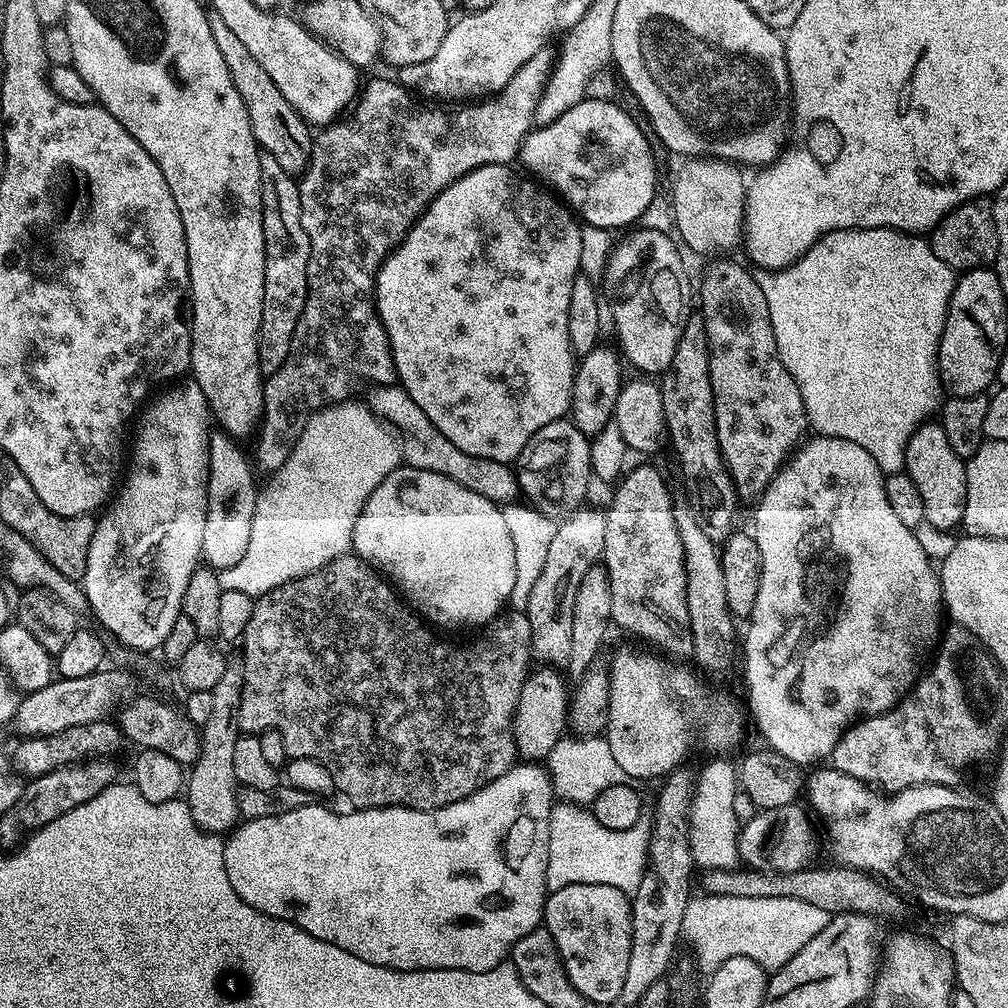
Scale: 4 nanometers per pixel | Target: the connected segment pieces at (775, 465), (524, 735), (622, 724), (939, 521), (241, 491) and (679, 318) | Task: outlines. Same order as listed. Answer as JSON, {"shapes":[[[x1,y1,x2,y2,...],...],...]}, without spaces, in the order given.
{"shapes":[[[738,261,709,262,700,284,698,280,698,316,704,321,708,339,710,386,714,390,714,418,720,453,737,493,741,497,756,498,776,477,790,451,805,435,804,428,809,427,802,396,798,394,794,378,790,378,790,370,782,366,774,326,770,326,770,310,766,310,766,294,762,294,762,286,758,286,755,275,751,271,748,273]],[[544,666,542,670,536,669,524,681,522,692,518,698,518,706,515,707,515,718,512,719,512,736,515,738,517,755,526,762,540,762,547,759,547,756,563,737,564,728,568,724,570,712,570,698,564,692,564,682,555,669]],[[624,648,610,663,608,673,608,726,606,729,606,739,610,747,614,750,614,762,622,766,626,774,632,776,633,781,652,780,655,776,664,776,667,772,672,772,692,751,697,748,700,752,712,752,708,754,728,754,731,748,736,748,740,744,740,739,744,736,744,712,727,696,724,692,711,692,694,673,688,668,683,668,680,664,671,664,668,660,663,660,660,656,655,656,652,652,635,652,632,648]],[[925,422,912,435,906,446,904,471,912,479,914,486,918,486,918,494,922,494,924,520,938,530,949,533,959,529,967,500,965,461,954,454,954,446,950,446,944,427,939,422]],[[223,430,213,431,211,433,211,435,209,435,209,437,208,437,208,509,206,510,206,530,202,533,202,550,200,551,200,554,201,554,203,563,205,565,207,565,207,567,209,567,209,568,211,568,213,570,219,570,221,568,229,568,230,566,235,566,236,563,239,562,239,560,241,560,242,557,245,556,245,554,246,554,246,545,248,543,250,543,250,522,254,522,254,506,256,505,256,493,258,491,258,483,256,484,255,478,252,477,252,468,253,468,253,465,250,463,250,460,249,460,249,464,250,465,248,465,248,460,247,460,246,457,244,457,243,450,240,449,239,446,236,445,236,444,239,444,239,443,237,443,237,441,235,439,233,439,233,437,229,436,228,433,225,432,225,431,223,431]],[[644,227,629,231,624,241,617,243,608,258,607,271,628,272,628,277,620,284,616,292,616,301,612,304,612,320,616,323,616,336,620,339,619,351,624,351,623,359,641,368,644,374,663,374,667,372,670,362,674,362,674,350,682,330,688,325,694,312,694,284,688,281,688,272,684,269,684,260,676,249,677,241,667,232,659,232]]]}

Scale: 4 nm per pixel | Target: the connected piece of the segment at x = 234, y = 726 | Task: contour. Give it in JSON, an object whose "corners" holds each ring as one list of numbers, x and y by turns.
{"corners":[[225,663,222,676,210,692,211,713,208,721,200,728,200,753,186,776,186,799,190,806,190,814,204,832,231,833,241,819,236,801,238,785,234,774,234,742,238,742,242,735,240,707,243,685,243,663]]}

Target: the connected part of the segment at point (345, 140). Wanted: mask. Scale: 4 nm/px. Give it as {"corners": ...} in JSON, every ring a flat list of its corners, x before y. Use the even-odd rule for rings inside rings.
{"corners":[[551,47,538,50,538,54,534,54,534,58,530,58,530,62,526,62,526,66,522,66,518,70,518,74,514,74,514,78,510,78,510,82,506,82,506,86,502,91,481,99,479,102,465,103,463,106,457,107,460,108,457,112,447,112,444,109,447,107,433,106,431,103,421,102,403,84,397,82,395,79,392,79,393,81,372,80,369,84,367,81,363,85,350,115,347,118,341,118,327,126,321,127,313,135,312,153,310,154,308,169,298,180,300,185,302,226,306,230,306,238,310,238,308,297,306,298,306,306,302,310,302,318,298,318,298,326,294,330,292,353,286,358,286,362,282,362,280,369,264,381,264,414,260,418,258,435,255,437,255,440,257,439,257,461,255,460,257,465,260,463,262,467,268,468,267,470,279,468,280,463,287,458,290,449,298,442,298,438,302,434,302,430,306,426,308,419,319,408,326,408,330,404,349,399,353,395,352,387,359,380,370,380,368,382,374,386,397,383,396,367,394,366,394,358,392,357,392,344,388,341,388,335,382,326,380,315,376,312,376,298,374,295,376,290,376,271,384,265,384,259,388,257,388,253,399,248,408,231,412,229,412,225,416,223,417,218,428,209,428,203,438,194,442,194,442,190,446,190,446,186,450,186,455,180,462,178,466,174,470,174,476,168,481,168,487,164,511,165,519,157,521,142,528,136,528,133,531,132,535,125,538,102,541,100,545,86,548,84,549,76,552,75,553,63,554,52]]}

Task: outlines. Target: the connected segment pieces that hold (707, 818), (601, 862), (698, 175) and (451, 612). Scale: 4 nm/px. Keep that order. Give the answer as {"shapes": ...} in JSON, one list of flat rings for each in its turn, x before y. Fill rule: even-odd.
{"shapes":[[[712,758,700,772,696,780,696,793,690,796,690,839,692,841,692,863,697,869,735,869,741,863,739,840,741,821,736,818,736,798,738,795,738,768,735,763,727,764,727,759]],[[571,802,552,805,548,823,548,891,562,890,571,884,601,884,635,894,648,867,648,843,653,817,645,814,630,830,606,830,587,807]],[[689,157,682,163,670,191,674,228,681,236,679,239,698,252,738,244,743,235,744,200,747,196,743,169,718,157]],[[401,466,395,468,388,475,386,482,382,482,382,486,378,486,378,490,374,490,374,494,370,494,362,514,358,514,358,522,354,522,352,546,355,555,371,564,373,568,383,573,385,577,390,578,391,583,406,597,407,603,417,613,427,617,437,629,476,627,476,629,479,629,481,626,491,625,492,621,505,611,510,598,510,590,514,590,514,578,516,577,514,574,514,542,510,542,506,518,502,518,500,509,501,505,482,498,482,494,474,494,474,490,466,490,466,486,458,486,458,482,454,482,442,474,434,474,430,470,418,470,417,468]]]}

